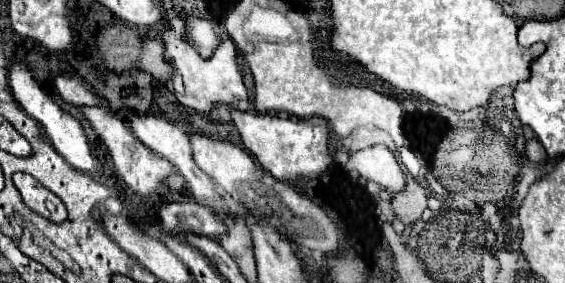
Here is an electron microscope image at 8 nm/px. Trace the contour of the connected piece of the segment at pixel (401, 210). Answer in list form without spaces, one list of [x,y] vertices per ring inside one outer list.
[[[407,179],[407,185],[403,191],[395,193],[393,197],[393,211],[395,215],[405,223],[411,225],[421,219],[423,211],[427,209],[427,193],[421,189],[413,179]]]

